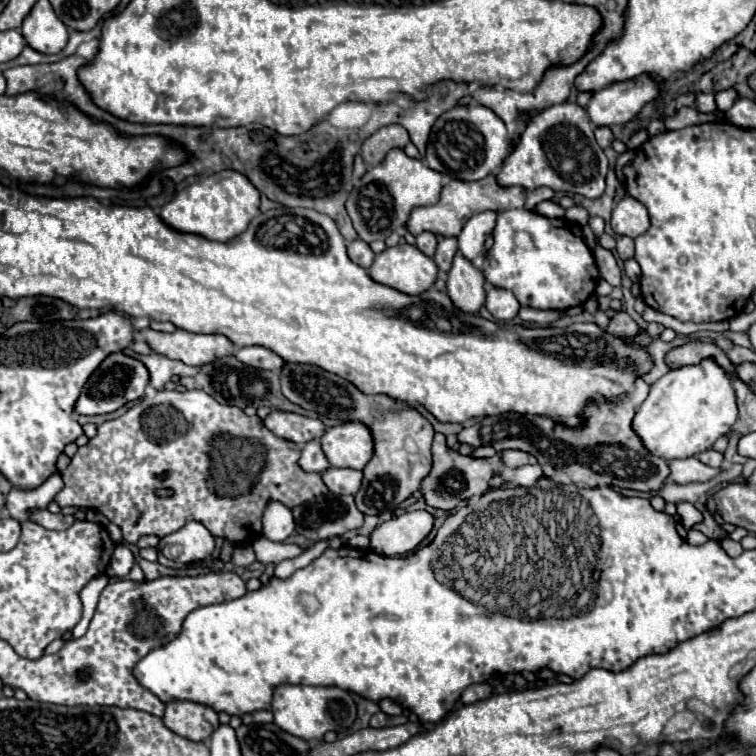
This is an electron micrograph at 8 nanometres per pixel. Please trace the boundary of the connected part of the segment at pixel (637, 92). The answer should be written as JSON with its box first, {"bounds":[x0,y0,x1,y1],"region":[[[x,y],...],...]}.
{"bounds":[586,75,662,127],"region":[[[640,75],[596,91],[586,105],[586,113],[596,127],[622,125],[636,117],[646,103],[658,99],[660,93],[662,87],[658,81],[654,81],[650,75]]]}

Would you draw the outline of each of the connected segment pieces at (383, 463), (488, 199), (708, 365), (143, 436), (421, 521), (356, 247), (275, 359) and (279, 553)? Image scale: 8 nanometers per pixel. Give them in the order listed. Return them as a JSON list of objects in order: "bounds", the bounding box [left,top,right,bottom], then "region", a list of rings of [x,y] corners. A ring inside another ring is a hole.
[{"bounds":[280,363,434,515],"region":[[[286,363],[280,371],[280,381],[282,393],[292,403],[332,419],[362,421],[370,427],[374,435],[374,457],[364,467],[362,487],[354,495],[358,511],[362,511],[364,515],[394,511],[402,501],[406,501],[420,489],[420,481],[432,467],[430,445],[434,429],[416,409],[386,395],[364,395],[350,381],[314,365]]]},{"bounds":[408,175,554,237],"region":[[[488,175],[486,179],[474,181],[474,183],[466,183],[466,181],[450,181],[448,185],[442,187],[442,197],[436,205],[432,207],[418,207],[412,211],[412,217],[408,221],[408,231],[412,235],[420,235],[422,231],[430,231],[434,235],[440,237],[458,237],[462,227],[466,225],[466,219],[470,219],[470,215],[482,213],[482,211],[506,211],[510,208],[530,209],[534,211],[536,205],[540,201],[546,199],[554,199],[554,191],[548,187],[536,189],[536,191],[526,191],[522,187],[508,187],[502,189],[496,185],[494,175]]]},{"bounds":[632,359,738,459],"region":[[[702,359],[702,363],[672,369],[662,379],[658,379],[650,387],[650,395],[646,397],[646,401],[640,405],[640,411],[636,413],[632,427],[652,455],[664,459],[686,459],[692,457],[694,453],[710,449],[716,443],[716,439],[720,439],[732,429],[736,417],[738,417],[738,405],[730,375],[722,367],[718,367],[714,359]]]},{"bounds":[54,391,328,545],"region":[[[158,391],[154,397],[144,397],[138,405],[132,405],[124,415],[98,425],[96,437],[92,437],[84,447],[78,447],[70,465],[64,471],[58,471],[58,475],[64,479],[64,489],[56,493],[54,501],[60,507],[98,509],[100,513],[104,513],[112,523],[116,523],[122,529],[124,541],[132,545],[136,545],[138,539],[144,535],[164,537],[168,533],[174,533],[186,521],[200,521],[214,537],[228,539],[234,545],[240,545],[240,543],[250,545],[254,539],[262,535],[262,511],[266,509],[266,503],[280,501],[288,509],[294,509],[314,499],[316,495],[328,493],[322,477],[318,473],[302,471],[302,467],[298,465],[298,459],[300,459],[300,447],[268,431],[258,415],[248,417],[238,407],[220,405],[214,397],[210,397],[204,391],[184,391],[184,393]],[[176,427],[184,435],[178,435],[174,443],[170,441],[170,443],[158,445],[158,441],[164,441],[164,437],[172,439]],[[212,435],[216,435],[214,489],[222,497],[216,497],[214,491],[208,487],[208,471],[210,471],[208,453],[210,453]],[[158,489],[172,489],[174,493],[172,497],[158,497],[156,495]]]},{"bounds":[370,511,434,557],"region":[[[428,511],[402,513],[400,517],[394,517],[372,531],[370,549],[388,557],[410,553],[422,543],[422,539],[428,537],[432,523],[434,517]]]},{"bounds":[348,239,374,269],"region":[[[360,239],[348,243],[348,257],[350,257],[352,263],[356,263],[356,265],[360,265],[364,269],[368,269],[372,265],[372,261],[374,261],[374,253],[372,253],[370,245],[360,241]]]},{"bounds":[236,347,284,371],"region":[[[242,347],[242,349],[238,349],[236,359],[250,367],[258,367],[258,369],[266,369],[266,371],[280,371],[282,363],[284,363],[276,353],[272,353],[266,347]]]},{"bounds":[256,537,302,565],"region":[[[260,537],[256,541],[256,559],[264,565],[268,563],[280,563],[284,559],[292,559],[296,555],[300,555],[302,549],[298,545],[288,545],[288,543],[274,543],[266,537]]]}]

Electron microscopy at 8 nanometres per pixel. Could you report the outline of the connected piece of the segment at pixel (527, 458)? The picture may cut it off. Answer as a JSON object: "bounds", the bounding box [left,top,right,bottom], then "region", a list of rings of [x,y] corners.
{"bounds":[502,451,536,469],"region":[[[502,451],[502,463],[510,469],[516,469],[516,467],[532,465],[532,463],[536,463],[536,459],[524,451]]]}

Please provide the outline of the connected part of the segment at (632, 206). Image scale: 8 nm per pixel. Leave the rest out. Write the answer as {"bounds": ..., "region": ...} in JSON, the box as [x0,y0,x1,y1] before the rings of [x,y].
{"bounds":[612,197,650,239],"region":[[[624,197],[620,203],[616,203],[612,211],[612,229],[618,235],[634,239],[646,233],[648,227],[650,227],[650,217],[640,201],[636,201],[634,197]]]}

